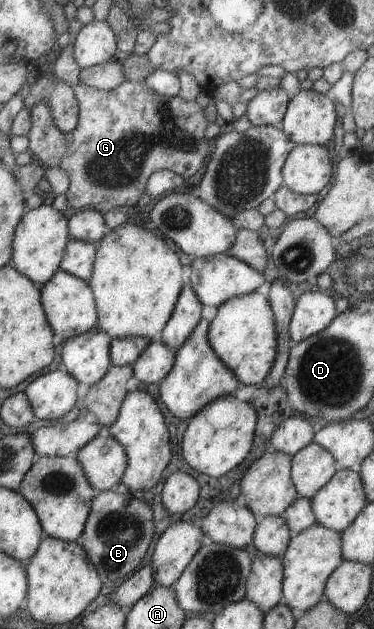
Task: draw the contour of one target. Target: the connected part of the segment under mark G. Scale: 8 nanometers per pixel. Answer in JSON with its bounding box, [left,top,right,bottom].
[25,19,213,214]

